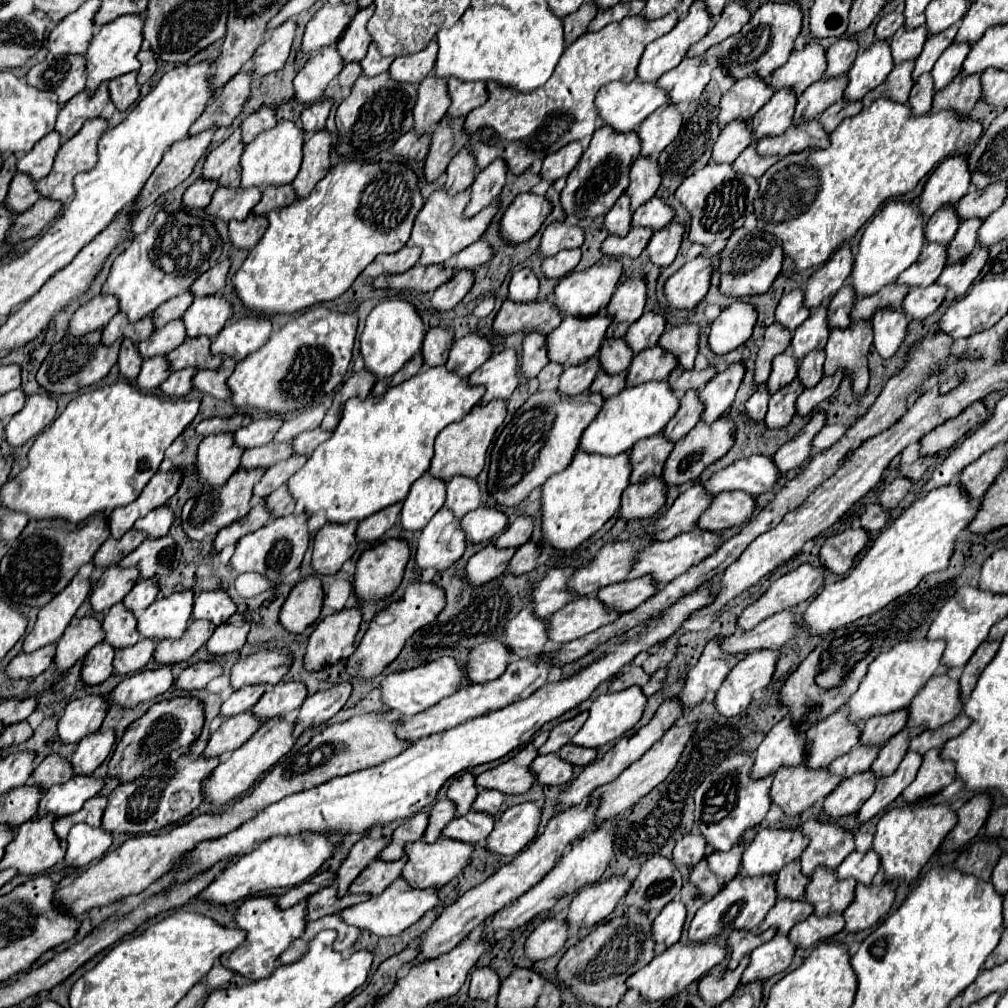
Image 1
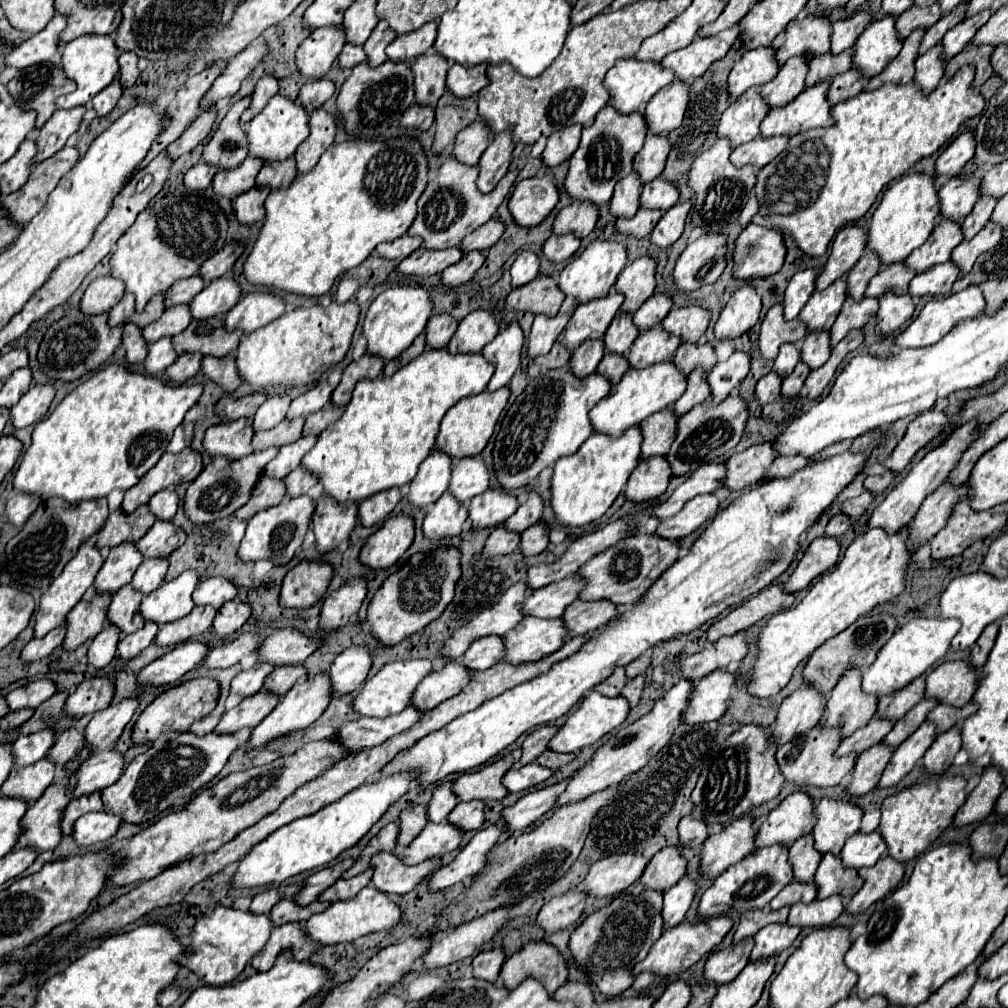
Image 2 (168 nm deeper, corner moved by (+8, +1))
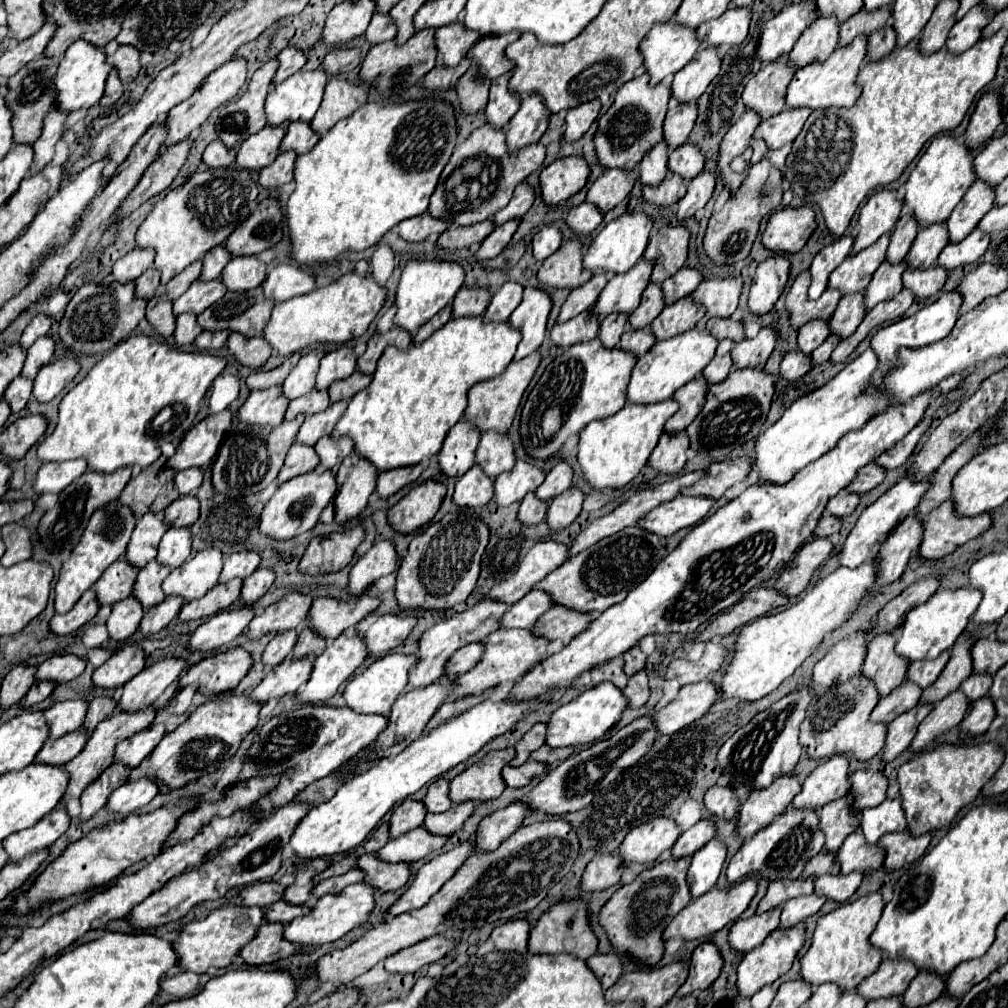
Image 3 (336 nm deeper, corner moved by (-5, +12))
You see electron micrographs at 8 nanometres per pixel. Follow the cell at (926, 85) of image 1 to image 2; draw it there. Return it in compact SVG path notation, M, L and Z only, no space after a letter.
M939 44L915 60L913 84L917 84L923 90L923 94L931 94L939 86L939 80L943 78L943 68L945 62L941 60L941 44Z

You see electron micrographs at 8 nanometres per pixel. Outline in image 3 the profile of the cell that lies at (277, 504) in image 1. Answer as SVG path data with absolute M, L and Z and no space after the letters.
M326 435L314 447L316 453L320 455L320 469L332 469L332 471L338 469L342 459L354 451L354 443L350 437L332 439L330 435Z

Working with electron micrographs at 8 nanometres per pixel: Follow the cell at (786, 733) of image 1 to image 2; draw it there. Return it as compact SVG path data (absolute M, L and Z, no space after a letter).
M803 684L781 704L777 720L769 732L769 744L783 746L815 728L823 718L823 702L825 696L819 690Z

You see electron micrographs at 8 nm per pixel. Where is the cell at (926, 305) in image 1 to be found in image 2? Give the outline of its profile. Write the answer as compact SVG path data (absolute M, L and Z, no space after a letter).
M945 262L941 266L935 266L923 274L917 274L911 282L909 282L909 294L913 298L919 296L941 296L947 294L953 286L953 282L957 280L957 270L955 266L951 266L951 262Z

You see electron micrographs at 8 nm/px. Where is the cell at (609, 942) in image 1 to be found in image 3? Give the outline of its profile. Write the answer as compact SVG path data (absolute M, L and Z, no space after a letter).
M690 857L658 861L654 867L642 871L632 883L620 887L600 911L600 925L620 955L630 955L648 967L654 967L664 955L662 931L672 917L692 899L686 883Z

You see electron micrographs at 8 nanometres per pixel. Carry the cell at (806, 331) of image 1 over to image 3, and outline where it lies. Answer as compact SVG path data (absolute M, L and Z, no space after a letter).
M890 233L882 235L874 245L870 245L868 249L862 249L854 255L848 255L838 267L836 271L830 275L830 289L838 289L842 291L842 295L848 293L860 293L866 289L866 285L870 283L874 271L880 267L880 263L886 257L886 249L890 243Z

